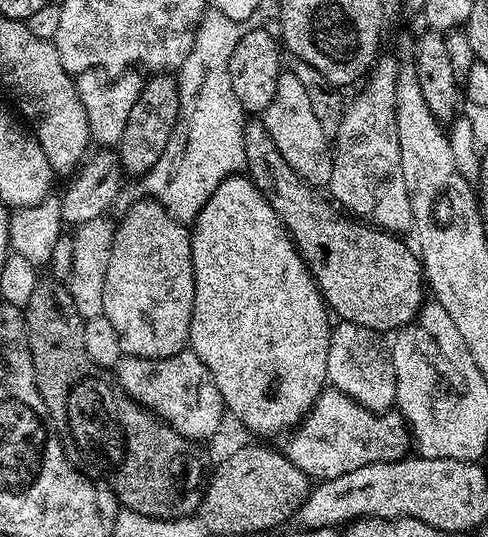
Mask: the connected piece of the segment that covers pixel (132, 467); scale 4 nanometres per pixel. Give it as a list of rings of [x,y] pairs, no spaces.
[[[56,278],[37,279],[30,302],[23,305],[28,327],[28,345],[34,362],[38,394],[53,417],[60,419],[59,431],[68,459],[81,472],[99,478],[112,489],[123,507],[159,520],[178,520],[181,516],[195,517],[200,511],[206,487],[204,452],[199,443],[188,440],[171,428],[155,412],[144,408],[126,394],[109,369],[98,366],[86,354],[84,317],[80,315],[67,283]]]

